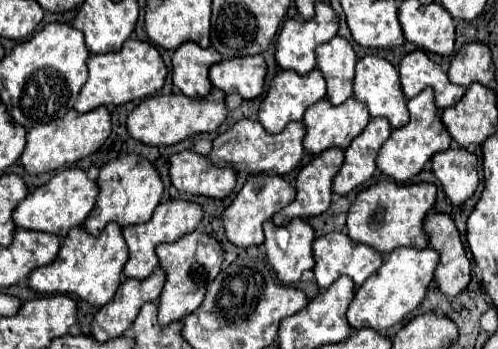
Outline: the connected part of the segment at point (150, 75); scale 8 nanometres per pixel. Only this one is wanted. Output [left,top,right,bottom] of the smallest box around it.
[75,39,167,113]

